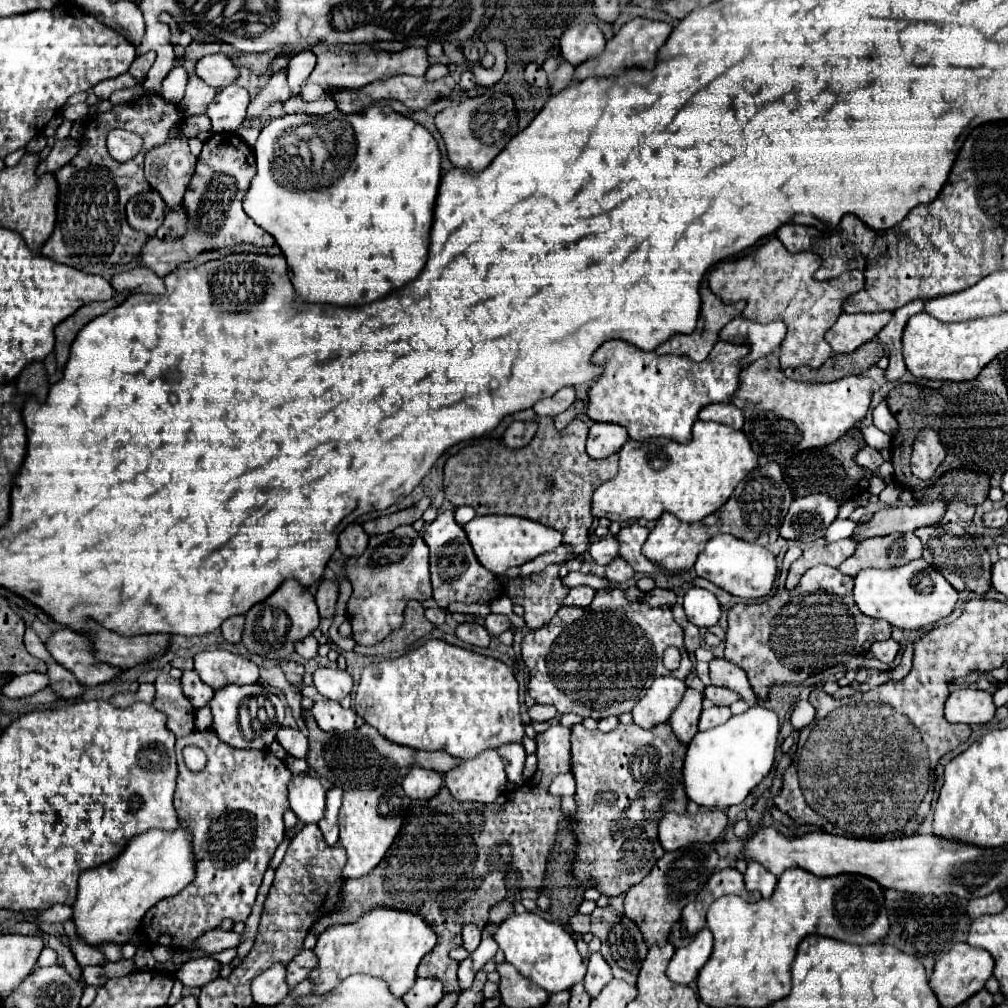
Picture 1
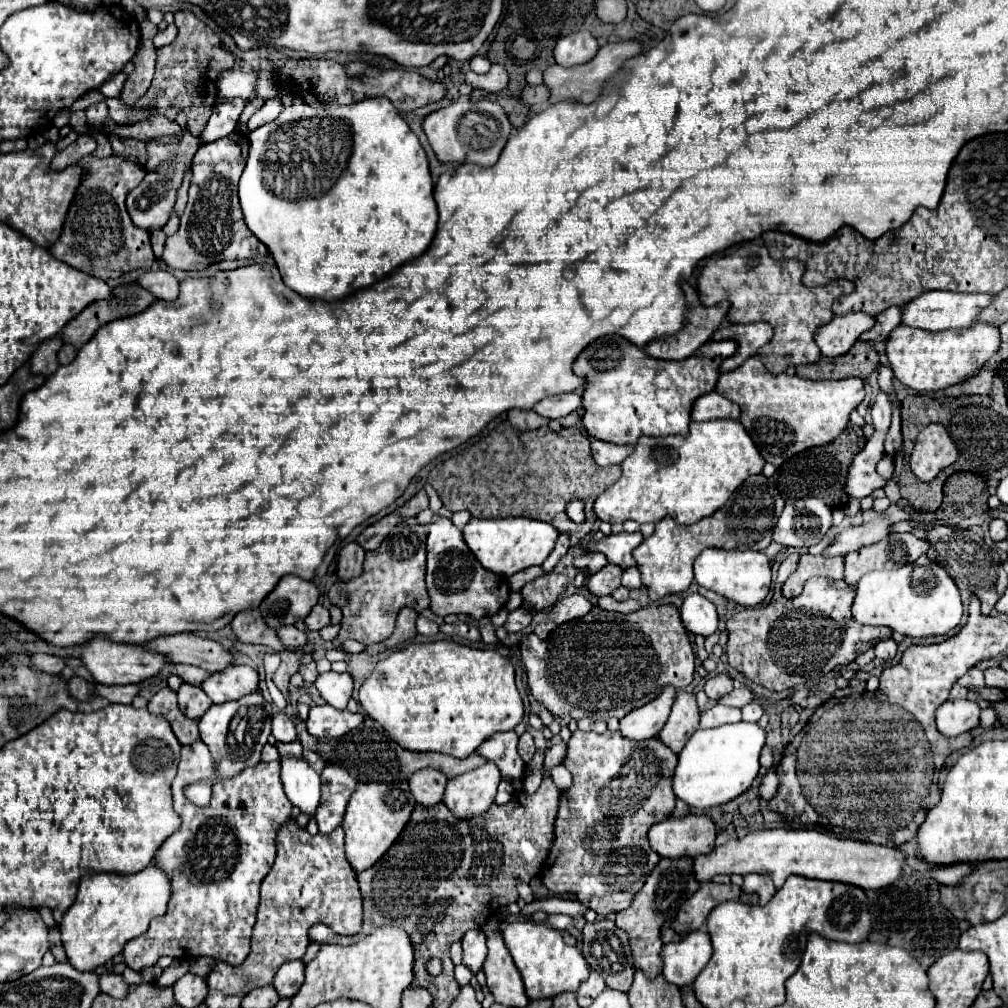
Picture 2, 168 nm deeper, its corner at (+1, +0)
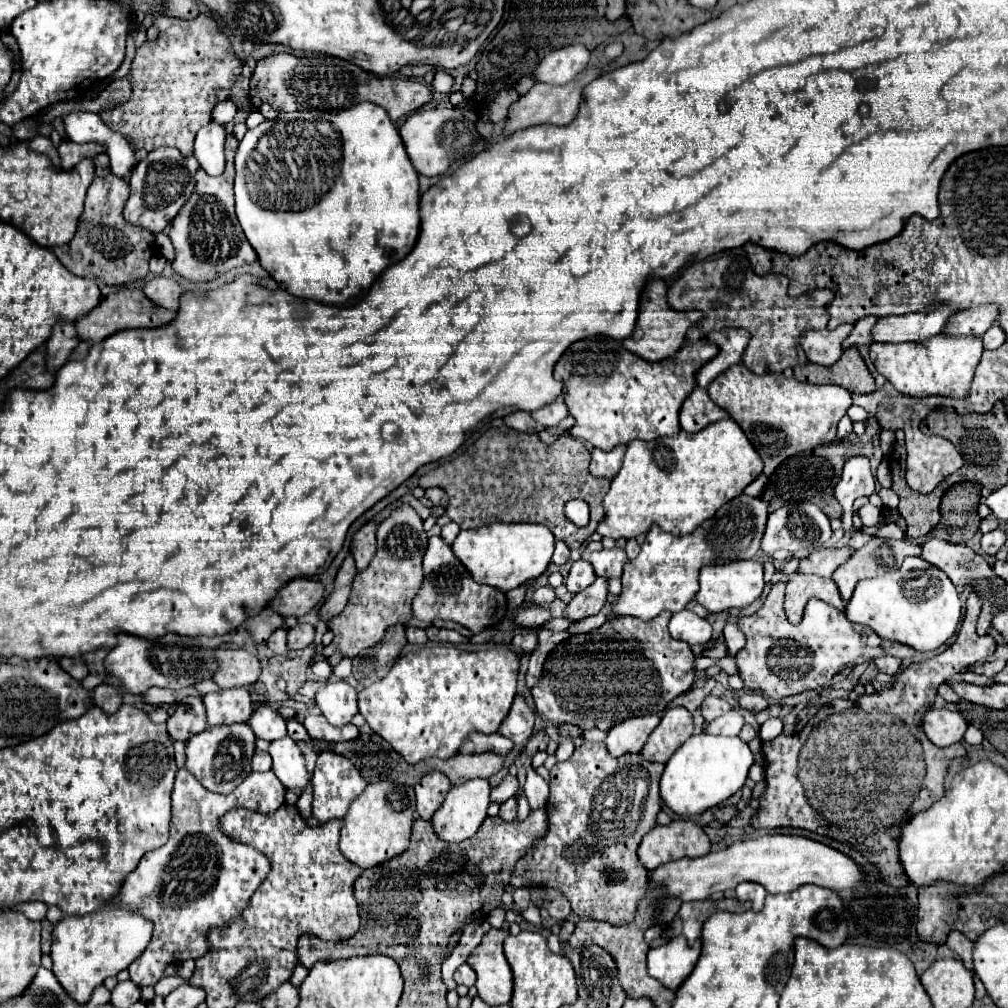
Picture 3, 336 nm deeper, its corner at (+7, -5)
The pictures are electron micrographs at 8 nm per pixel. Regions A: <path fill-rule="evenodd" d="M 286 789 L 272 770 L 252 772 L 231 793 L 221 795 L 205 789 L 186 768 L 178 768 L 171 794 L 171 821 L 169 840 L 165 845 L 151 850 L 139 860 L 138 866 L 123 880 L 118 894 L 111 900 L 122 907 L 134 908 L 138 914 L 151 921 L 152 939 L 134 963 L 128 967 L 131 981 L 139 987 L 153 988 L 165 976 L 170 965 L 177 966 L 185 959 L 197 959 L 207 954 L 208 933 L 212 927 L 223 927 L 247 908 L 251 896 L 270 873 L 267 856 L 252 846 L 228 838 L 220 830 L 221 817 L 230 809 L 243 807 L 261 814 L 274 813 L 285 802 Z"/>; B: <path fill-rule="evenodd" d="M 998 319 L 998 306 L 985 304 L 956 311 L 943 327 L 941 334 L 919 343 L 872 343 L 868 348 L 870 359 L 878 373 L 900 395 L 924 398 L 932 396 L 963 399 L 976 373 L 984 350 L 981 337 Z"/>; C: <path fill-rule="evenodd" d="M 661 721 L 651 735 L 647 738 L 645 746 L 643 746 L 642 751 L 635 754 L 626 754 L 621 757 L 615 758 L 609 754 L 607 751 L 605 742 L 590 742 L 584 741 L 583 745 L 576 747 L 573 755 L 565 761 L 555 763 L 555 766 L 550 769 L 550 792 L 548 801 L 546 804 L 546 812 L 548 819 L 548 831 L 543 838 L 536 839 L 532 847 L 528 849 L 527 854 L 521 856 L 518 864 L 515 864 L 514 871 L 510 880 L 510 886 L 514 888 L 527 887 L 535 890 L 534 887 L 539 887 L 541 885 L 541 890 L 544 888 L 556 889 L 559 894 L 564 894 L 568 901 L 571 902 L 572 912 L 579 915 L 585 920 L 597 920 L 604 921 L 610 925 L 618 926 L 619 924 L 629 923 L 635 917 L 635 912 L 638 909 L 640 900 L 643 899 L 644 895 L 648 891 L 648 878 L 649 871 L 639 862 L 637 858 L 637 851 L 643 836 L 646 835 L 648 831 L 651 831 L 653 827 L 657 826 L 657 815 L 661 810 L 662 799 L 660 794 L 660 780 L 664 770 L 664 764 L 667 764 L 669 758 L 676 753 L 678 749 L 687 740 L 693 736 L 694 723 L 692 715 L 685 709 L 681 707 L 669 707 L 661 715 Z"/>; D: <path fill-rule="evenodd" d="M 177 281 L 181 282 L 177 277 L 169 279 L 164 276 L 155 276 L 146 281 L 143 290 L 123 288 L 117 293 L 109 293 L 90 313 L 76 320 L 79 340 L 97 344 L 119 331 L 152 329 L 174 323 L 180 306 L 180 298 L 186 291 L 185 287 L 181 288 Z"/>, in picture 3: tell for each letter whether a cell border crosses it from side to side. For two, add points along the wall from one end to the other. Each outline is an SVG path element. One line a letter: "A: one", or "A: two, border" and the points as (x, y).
A: one
B: two, border (942, 332), (952, 336), (969, 335), (980, 338)
C: two, border (640, 752), (644, 758), (663, 764)
D: two, border (142, 290), (153, 302), (175, 312)

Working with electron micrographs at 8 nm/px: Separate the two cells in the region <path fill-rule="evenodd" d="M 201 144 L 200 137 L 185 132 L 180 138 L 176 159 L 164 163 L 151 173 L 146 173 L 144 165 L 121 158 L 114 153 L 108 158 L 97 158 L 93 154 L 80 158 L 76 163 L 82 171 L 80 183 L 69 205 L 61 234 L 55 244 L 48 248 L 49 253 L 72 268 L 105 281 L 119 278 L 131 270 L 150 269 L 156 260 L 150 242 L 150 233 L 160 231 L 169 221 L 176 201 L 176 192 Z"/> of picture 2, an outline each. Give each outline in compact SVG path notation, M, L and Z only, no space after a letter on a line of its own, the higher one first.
M185 132L180 138L176 159L157 167L154 172L146 173L141 184L138 184L135 189L129 192L126 198L126 207L134 226L151 233L152 231L160 231L167 224L172 214L176 201L176 192L182 184L184 173L192 164L193 157L201 144L200 137L192 136L191 133Z
M113 153L108 158L88 154L76 163L82 175L73 201L69 205L63 228L49 253L65 264L90 276L108 280L119 278L133 270L148 270L156 258L150 233L133 225L126 207L131 190L145 178L144 165L121 158Z

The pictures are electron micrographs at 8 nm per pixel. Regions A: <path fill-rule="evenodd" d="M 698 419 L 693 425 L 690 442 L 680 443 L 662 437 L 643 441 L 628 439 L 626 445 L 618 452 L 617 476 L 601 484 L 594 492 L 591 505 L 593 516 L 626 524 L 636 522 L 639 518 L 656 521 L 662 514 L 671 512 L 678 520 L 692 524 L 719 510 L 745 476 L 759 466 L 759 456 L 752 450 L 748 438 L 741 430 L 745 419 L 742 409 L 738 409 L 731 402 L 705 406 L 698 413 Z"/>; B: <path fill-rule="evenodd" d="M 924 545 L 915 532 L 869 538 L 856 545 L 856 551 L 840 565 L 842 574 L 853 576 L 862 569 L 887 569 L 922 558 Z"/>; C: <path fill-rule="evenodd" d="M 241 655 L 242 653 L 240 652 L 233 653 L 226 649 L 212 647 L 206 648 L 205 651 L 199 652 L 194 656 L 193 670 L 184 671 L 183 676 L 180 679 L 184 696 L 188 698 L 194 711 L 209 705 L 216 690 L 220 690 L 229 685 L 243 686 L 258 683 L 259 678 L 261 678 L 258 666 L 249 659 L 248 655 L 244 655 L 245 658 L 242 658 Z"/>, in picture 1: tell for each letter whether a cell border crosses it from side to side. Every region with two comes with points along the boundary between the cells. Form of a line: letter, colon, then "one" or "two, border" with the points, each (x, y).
A: two, border (699, 419), (713, 420), (735, 429), (740, 429)
B: one
C: two, border (193, 668), (197, 675), (214, 691)

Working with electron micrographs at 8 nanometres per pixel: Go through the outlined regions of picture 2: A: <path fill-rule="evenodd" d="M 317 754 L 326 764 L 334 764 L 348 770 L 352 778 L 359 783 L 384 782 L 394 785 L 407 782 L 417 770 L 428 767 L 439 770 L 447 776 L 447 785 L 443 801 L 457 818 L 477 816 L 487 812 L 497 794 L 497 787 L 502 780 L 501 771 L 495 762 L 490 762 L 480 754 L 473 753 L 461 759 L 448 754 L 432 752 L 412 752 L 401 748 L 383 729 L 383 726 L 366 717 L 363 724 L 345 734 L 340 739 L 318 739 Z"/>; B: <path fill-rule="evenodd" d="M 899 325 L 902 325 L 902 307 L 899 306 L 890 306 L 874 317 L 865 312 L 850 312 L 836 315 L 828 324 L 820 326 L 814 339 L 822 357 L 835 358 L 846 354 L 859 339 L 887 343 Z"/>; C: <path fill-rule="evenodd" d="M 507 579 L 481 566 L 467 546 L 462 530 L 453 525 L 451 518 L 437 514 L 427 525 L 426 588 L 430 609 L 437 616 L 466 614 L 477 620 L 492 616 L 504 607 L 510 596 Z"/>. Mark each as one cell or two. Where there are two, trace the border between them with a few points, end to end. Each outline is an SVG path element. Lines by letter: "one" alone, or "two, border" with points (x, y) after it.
A: two, border (488, 761), (468, 771), (448, 779)
B: two, border (874, 316), (872, 326), (860, 338)
C: one

